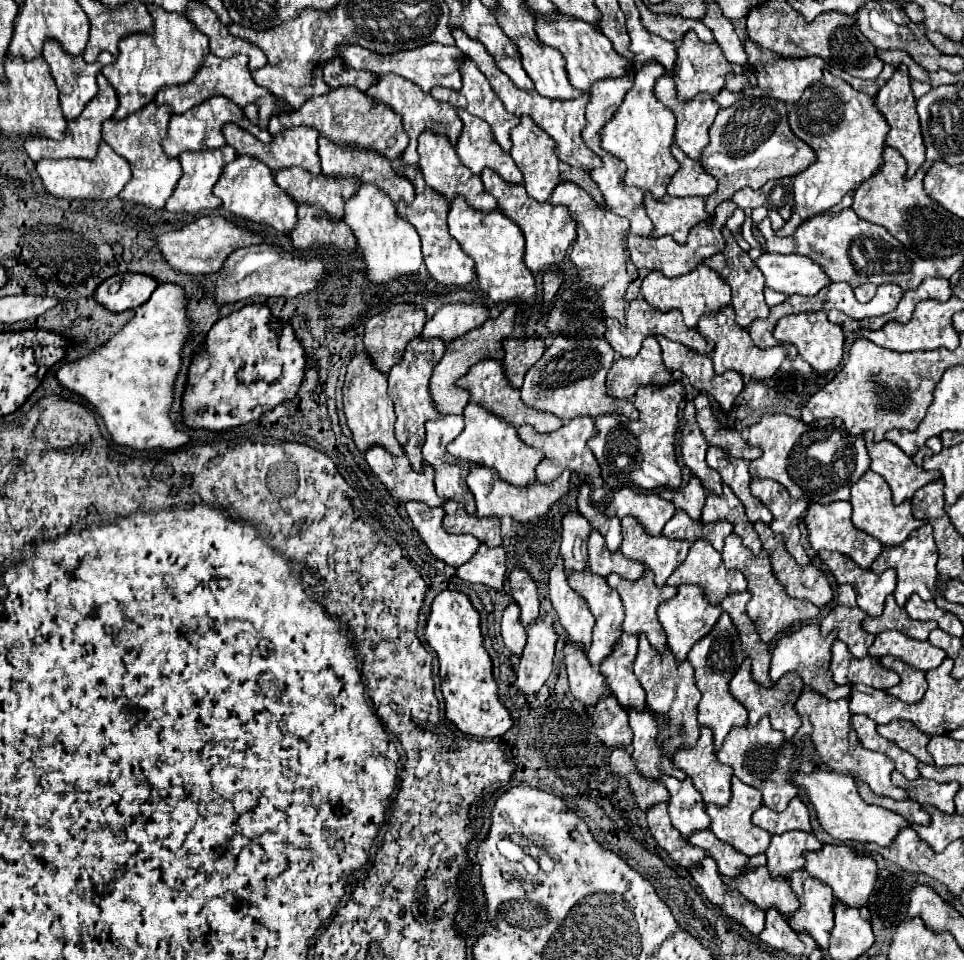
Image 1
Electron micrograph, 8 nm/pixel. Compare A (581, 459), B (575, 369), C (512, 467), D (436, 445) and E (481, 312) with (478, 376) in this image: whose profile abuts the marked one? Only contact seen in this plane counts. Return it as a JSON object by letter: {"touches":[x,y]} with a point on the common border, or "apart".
{"A":{"touches":[539,431]},"B":{"touches":[539,409]},"C":{"touches":[493,413]},"D":"apart","E":"apart"}

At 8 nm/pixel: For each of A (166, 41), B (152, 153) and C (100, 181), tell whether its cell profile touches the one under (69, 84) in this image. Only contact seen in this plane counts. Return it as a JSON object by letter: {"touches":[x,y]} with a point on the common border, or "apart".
{"A":{"touches":[106,64]},"B":"apart","C":"apart"}

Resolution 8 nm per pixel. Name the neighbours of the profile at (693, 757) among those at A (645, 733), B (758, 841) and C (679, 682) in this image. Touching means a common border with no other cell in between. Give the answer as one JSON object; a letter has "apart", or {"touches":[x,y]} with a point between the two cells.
{"A":{"touches":[678,768]},"B":{"touches":[730,797]},"C":{"touches":[688,748]}}

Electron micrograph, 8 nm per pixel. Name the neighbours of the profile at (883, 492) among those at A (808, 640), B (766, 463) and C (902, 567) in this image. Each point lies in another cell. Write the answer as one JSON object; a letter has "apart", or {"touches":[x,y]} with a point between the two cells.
{"A":"apart","B":{"touches":[856,482]},"C":{"touches":[906,538]}}

